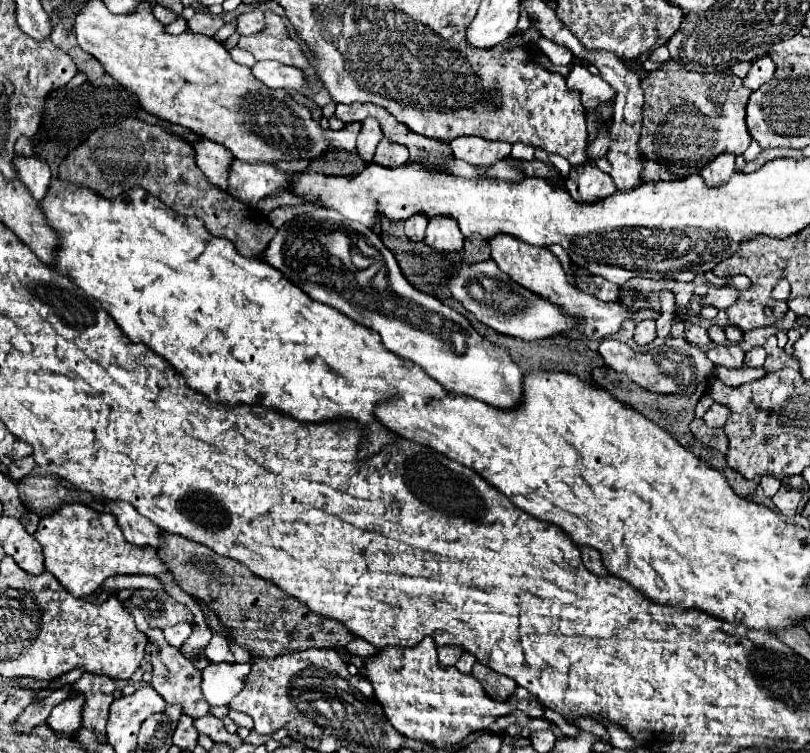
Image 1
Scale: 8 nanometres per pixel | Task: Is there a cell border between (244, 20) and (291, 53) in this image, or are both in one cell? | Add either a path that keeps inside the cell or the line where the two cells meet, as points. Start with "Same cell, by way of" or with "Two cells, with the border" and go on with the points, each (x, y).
Two cells, with the border (241, 36), (252, 36), (256, 33), (262, 32), (266, 26), (264, 13)

